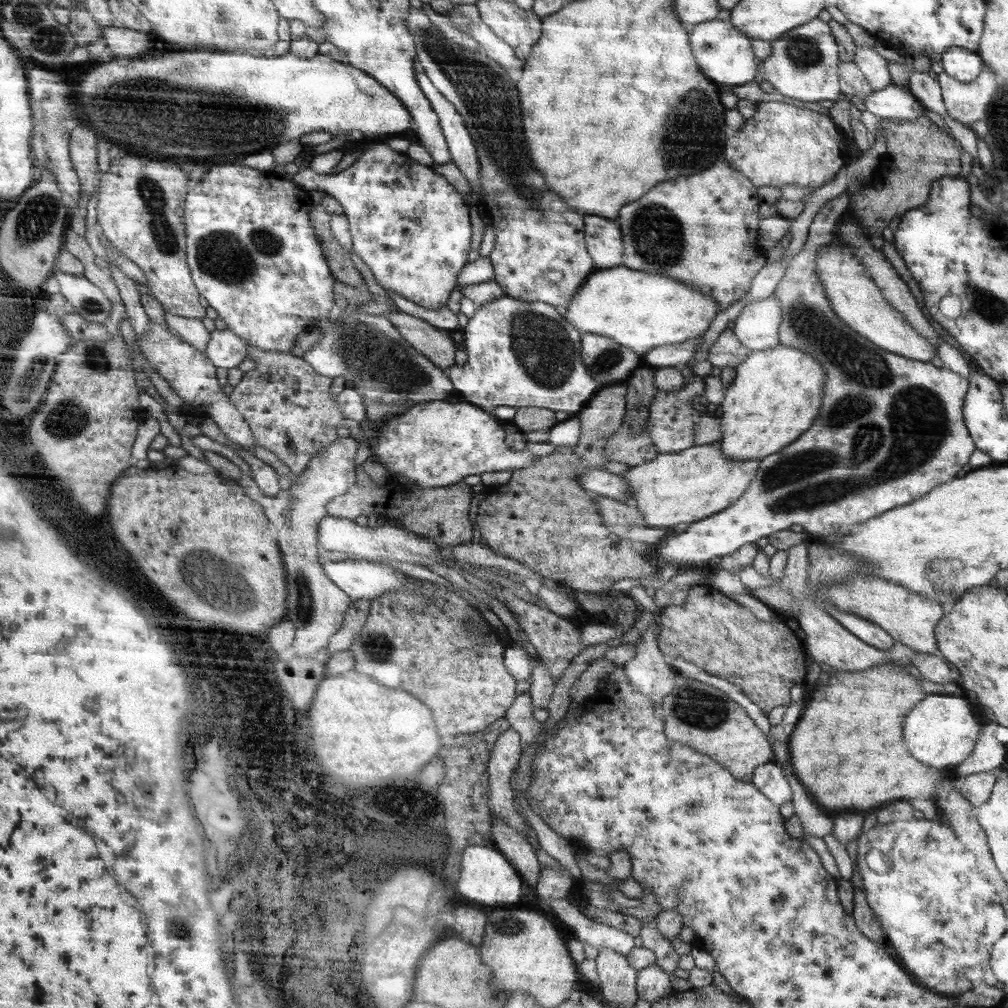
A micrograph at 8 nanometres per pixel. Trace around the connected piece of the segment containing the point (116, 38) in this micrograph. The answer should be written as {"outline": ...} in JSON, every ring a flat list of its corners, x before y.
{"outline":[[103,26,102,36,107,47,115,58,121,60,136,59,146,52,150,52,152,42,148,40,148,34,136,32,129,28,116,26]]}

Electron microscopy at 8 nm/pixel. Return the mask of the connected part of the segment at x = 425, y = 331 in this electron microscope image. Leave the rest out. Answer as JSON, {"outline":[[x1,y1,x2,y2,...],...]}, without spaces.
{"outline":[[398,310,385,313,385,317,390,318,408,344,431,359,436,366,446,371,456,364,454,352,460,346,455,343,450,332,438,329,421,318]]}

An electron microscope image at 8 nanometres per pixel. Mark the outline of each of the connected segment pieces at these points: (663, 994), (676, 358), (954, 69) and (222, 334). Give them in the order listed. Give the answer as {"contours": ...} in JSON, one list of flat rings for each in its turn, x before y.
{"contours":[[[654,964,638,971,639,998,656,1002,666,998,674,988,670,984,670,974,662,967]],[[704,336,678,345,658,346,658,348,648,350,648,353,642,355,642,363,652,368,681,368,681,366,687,364,695,352,698,352,702,340,704,340]],[[960,47,946,49,942,53,942,66,944,73,960,82,972,82,982,71,983,60,981,56]],[[214,329,210,333,210,340,204,353,220,368,236,368,247,358,249,350,246,344,233,330]]]}

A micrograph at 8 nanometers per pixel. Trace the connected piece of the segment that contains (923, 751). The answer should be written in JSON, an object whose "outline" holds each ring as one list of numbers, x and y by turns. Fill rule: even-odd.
{"outline":[[928,694,920,706,912,708,904,722,904,742,920,762,938,771,949,766,957,766,966,761,980,736,983,720,978,718,978,709,968,694,963,696]]}

